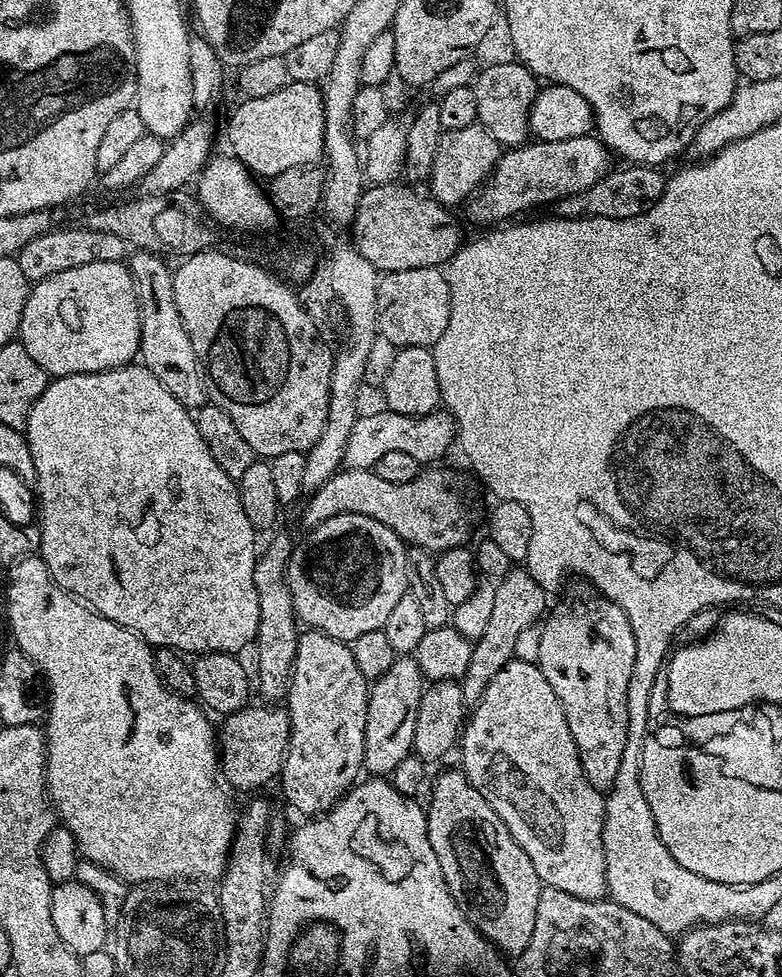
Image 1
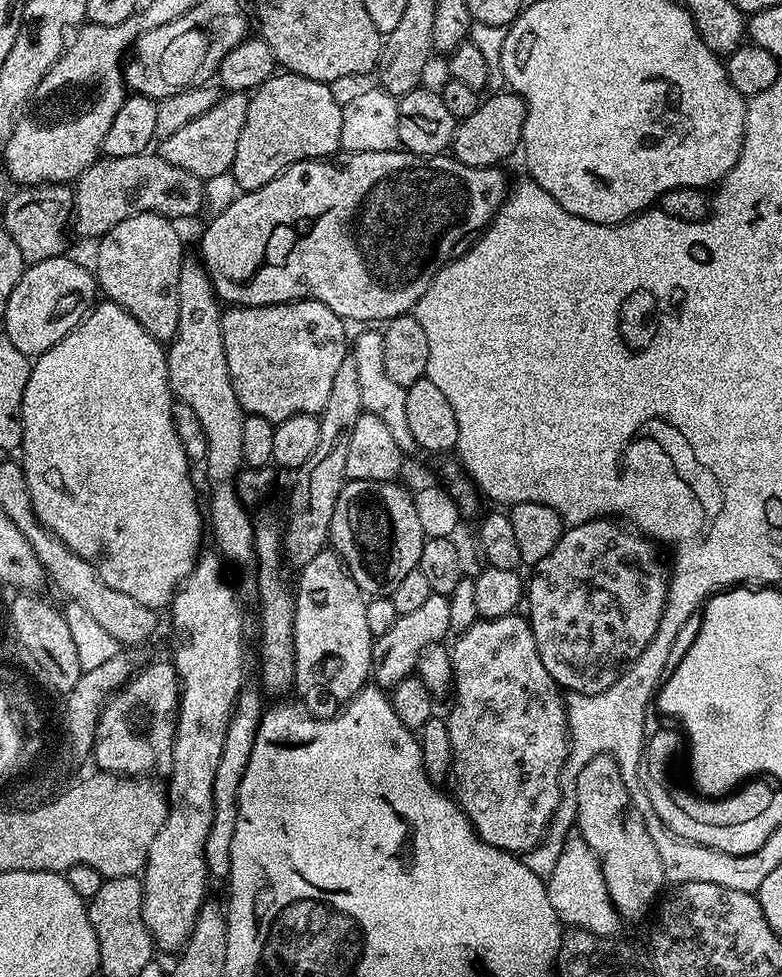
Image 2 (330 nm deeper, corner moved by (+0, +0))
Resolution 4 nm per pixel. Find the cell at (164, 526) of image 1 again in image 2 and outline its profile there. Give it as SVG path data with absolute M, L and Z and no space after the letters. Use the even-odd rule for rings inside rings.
M111 302L97 303L81 320L80 325L70 330L66 338L62 338L62 342L50 346L50 350L35 357L32 373L26 382L26 394L22 398L24 433L18 449L18 463L24 472L26 490L40 525L49 528L74 554L95 566L96 573L102 578L102 582L106 582L106 586L114 586L114 590L122 590L122 594L130 594L130 598L135 598L137 602L142 602L142 606L153 610L167 609L171 605L176 589L190 575L196 565L196 557L202 552L202 547L200 548L202 504L201 501L200 504L196 501L196 488L192 485L191 474L188 473L190 461L186 450L182 450L182 444L178 442L178 434L174 430L173 403L165 345L154 339L129 312L122 310L122 306Z

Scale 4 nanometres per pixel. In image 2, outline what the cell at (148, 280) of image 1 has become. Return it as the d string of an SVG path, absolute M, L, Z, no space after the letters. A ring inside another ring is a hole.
M143 212L118 222L105 236L99 237L94 275L99 291L111 303L122 306L151 336L161 342L171 342L178 330L178 274L185 257L180 256L180 236L171 219L157 212Z

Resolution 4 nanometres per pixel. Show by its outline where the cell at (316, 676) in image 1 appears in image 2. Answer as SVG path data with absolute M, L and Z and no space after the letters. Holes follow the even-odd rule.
M331 550L319 552L314 558L310 558L310 562L306 562L304 568L299 569L298 576L300 581L295 581L294 584L296 605L292 626L296 655L294 688L295 691L300 691L301 698L310 707L317 708L312 710L320 714L332 714L337 711L341 701L356 696L360 689L369 683L372 674L374 637L370 625L366 623L368 600L348 573L348 569L344 567L344 561L337 552Z

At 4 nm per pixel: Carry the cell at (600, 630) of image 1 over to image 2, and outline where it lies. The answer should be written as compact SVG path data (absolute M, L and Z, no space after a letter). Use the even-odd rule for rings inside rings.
M609 755L591 758L577 776L574 794L576 794L576 824L580 827L578 836L588 843L589 853L598 861L598 871L604 875L606 896L611 907L613 904L628 920L642 919L648 912L648 903L652 899L655 901L665 887L664 867L658 854L658 846L654 844L653 838L650 838L648 823L636 809L634 797L628 793L628 782L622 778L616 759Z

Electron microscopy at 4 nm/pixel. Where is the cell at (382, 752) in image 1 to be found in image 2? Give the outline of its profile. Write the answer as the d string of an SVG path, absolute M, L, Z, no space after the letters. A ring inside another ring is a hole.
M433 594L426 598L423 606L418 606L410 614L397 616L394 626L386 634L375 637L372 645L371 679L379 687L391 690L407 676L417 671L420 656L431 644L441 643L450 632L450 602L447 596Z

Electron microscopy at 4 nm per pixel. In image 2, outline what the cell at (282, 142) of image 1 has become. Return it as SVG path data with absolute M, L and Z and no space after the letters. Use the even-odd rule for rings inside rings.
M281 71L251 93L246 110L246 122L242 126L242 134L238 138L234 162L230 169L240 189L261 188L266 186L266 182L286 171L291 164L303 160L332 158L341 151L342 104L339 99L336 101L335 94L328 88L331 87L323 80L311 80L293 72Z

